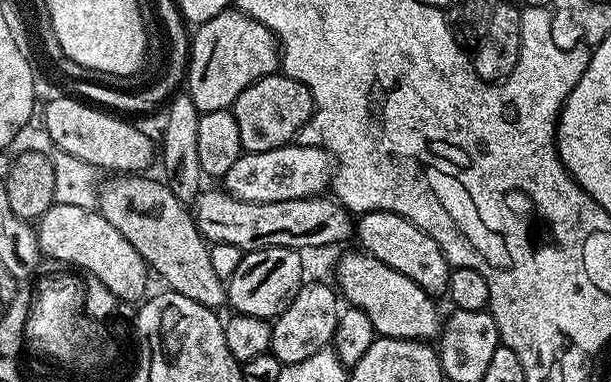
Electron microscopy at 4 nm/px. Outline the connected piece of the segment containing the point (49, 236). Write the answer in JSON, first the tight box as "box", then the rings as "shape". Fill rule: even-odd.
{"box":[37,203,148,303],"shape":[[[55,203],[38,218],[37,233],[39,249],[52,263],[68,262],[71,265],[68,267],[84,275],[92,274],[120,303],[138,303],[148,293],[147,262],[98,209],[86,210],[70,204]]]}

